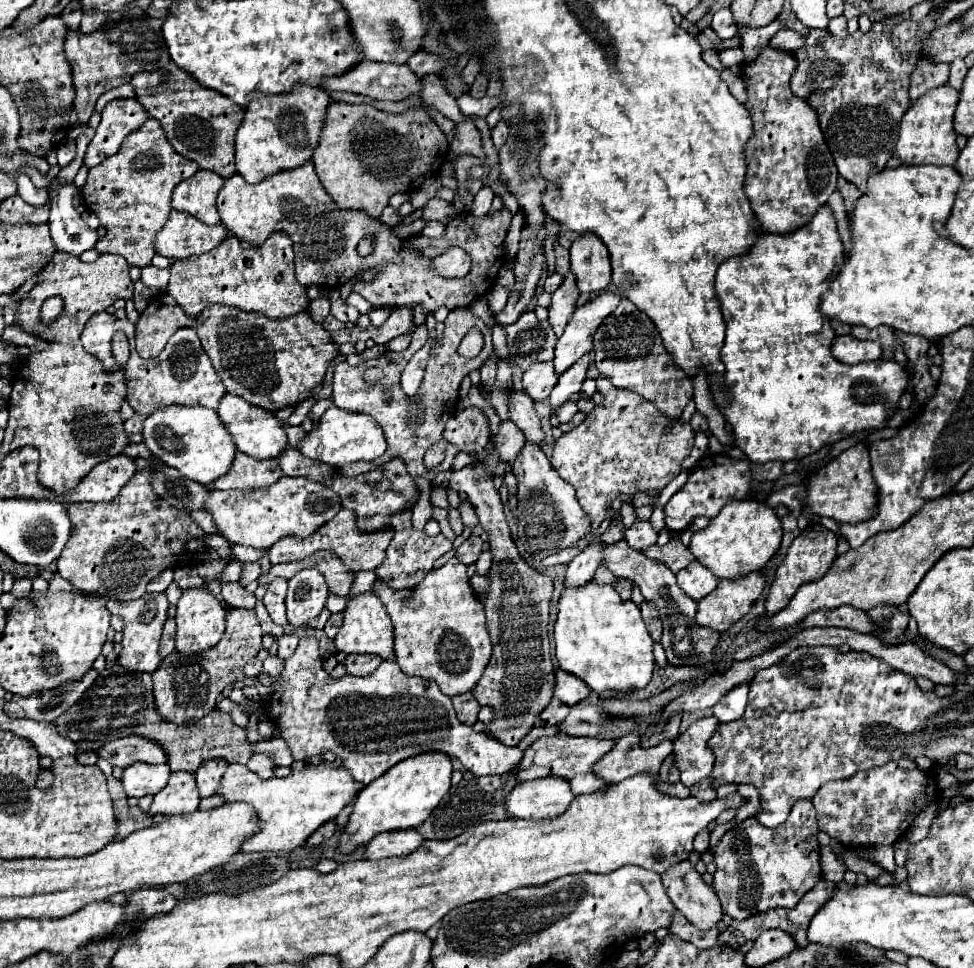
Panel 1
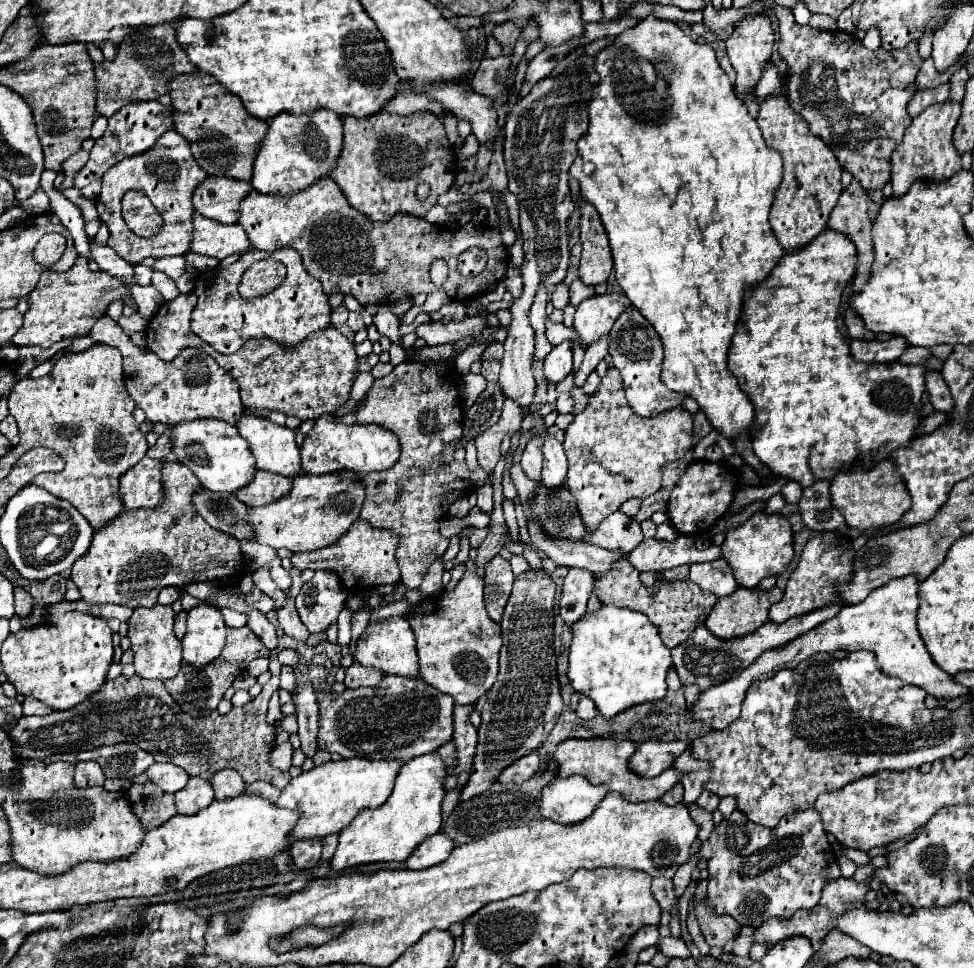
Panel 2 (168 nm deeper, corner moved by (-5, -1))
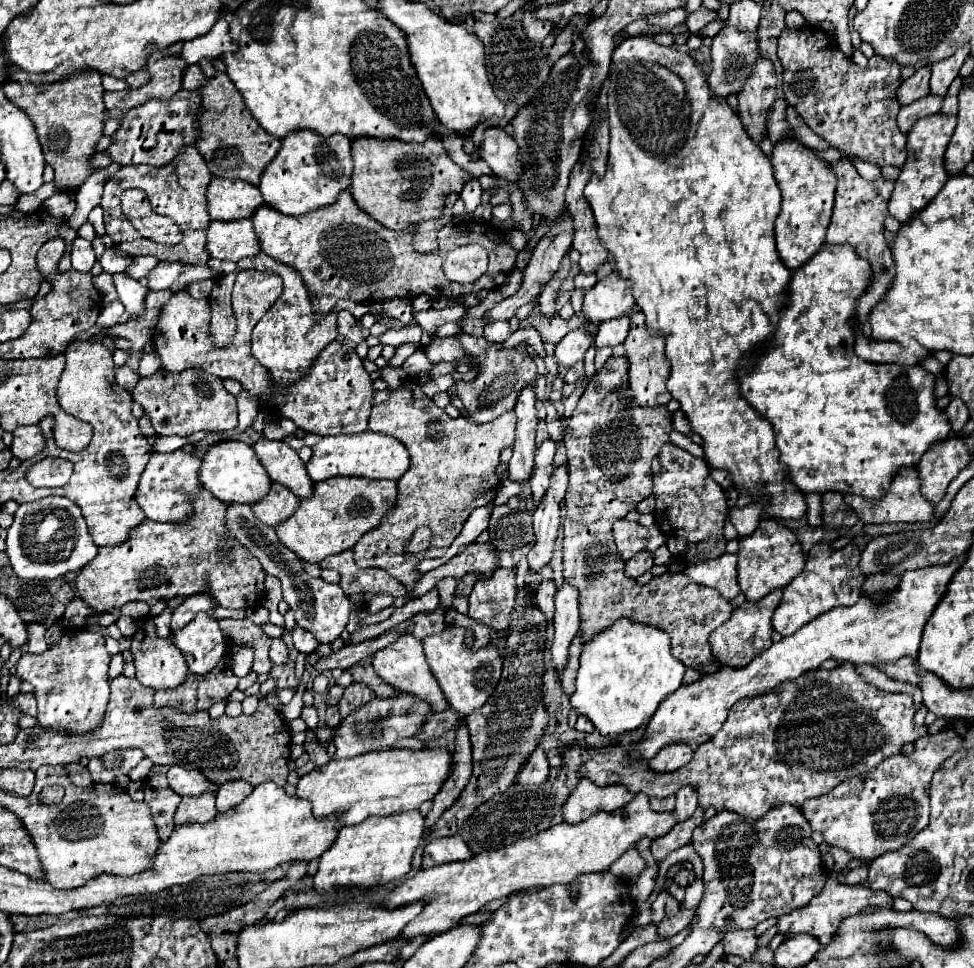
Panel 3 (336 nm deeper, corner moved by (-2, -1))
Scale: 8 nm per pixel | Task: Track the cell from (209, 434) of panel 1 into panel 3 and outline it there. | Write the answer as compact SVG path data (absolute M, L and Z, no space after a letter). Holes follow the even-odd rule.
M217 441L213 443L201 457L201 469L199 469L199 481L205 489L209 489L217 499L221 499L223 503L255 503L259 499L263 499L269 491L269 475L265 473L265 469L261 467L255 451L243 443L243 441Z

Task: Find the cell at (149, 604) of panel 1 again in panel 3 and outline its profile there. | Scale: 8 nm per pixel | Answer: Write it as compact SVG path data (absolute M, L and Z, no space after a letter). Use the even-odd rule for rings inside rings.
M145 617L139 621L139 629L131 637L131 653L133 653L133 663L137 667L137 679L145 687L153 689L173 689L185 681L185 675L189 673L185 657L181 651L173 645L173 641L167 637L157 637L155 631L155 617Z

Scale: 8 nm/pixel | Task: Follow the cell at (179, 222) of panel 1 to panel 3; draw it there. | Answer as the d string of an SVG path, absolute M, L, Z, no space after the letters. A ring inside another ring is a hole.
M241 219L237 223L211 221L207 227L207 253L221 261L239 261L257 255L259 241L251 219Z

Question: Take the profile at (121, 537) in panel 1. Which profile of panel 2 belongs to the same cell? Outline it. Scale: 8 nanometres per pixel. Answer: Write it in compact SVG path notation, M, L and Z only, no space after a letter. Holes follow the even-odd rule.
M164 463L162 467L164 503L158 509L136 509L124 511L118 519L108 523L104 529L94 533L92 545L84 557L72 567L72 581L82 593L82 599L90 605L96 603L118 603L128 607L154 607L158 593L164 587L186 587L200 581L224 581L224 587L236 585L240 575L246 571L246 561L238 541L222 531L212 529L202 515L192 507L192 495L200 491L200 481L182 463Z

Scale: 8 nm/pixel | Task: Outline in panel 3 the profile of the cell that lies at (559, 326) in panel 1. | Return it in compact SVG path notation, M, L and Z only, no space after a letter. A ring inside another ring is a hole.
M579 273L579 275L575 277L575 289L589 291L595 283L597 283L597 277L595 277L595 275L585 275L585 273Z

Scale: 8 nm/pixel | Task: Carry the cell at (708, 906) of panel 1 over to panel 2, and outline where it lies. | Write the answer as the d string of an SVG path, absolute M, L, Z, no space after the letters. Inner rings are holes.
M706 899L692 901L694 913L700 921L700 929L704 933L704 939L710 947L722 949L738 937L742 925L736 923L736 919L732 919L732 917L718 917L716 913L708 911L708 907L704 907L704 905L706 905Z

